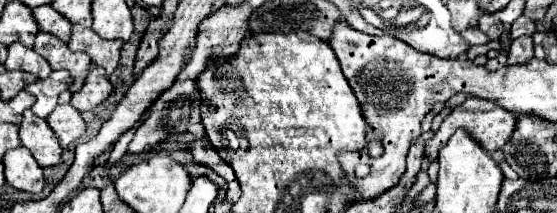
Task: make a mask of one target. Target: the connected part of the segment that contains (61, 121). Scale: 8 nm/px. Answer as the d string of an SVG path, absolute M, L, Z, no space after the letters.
M70 91L60 93L58 97L58 105L56 109L46 117L48 125L54 129L54 133L60 139L60 145L66 149L72 141L76 141L78 137L84 135L86 131L86 123L82 119L82 115L70 105Z

